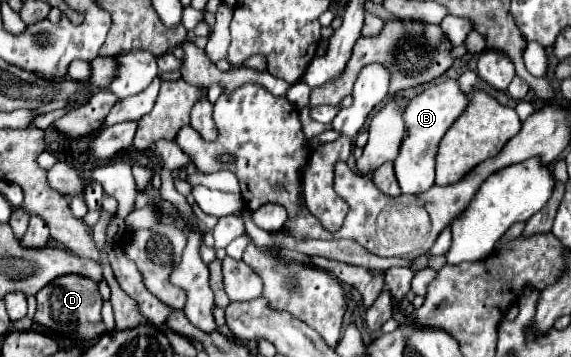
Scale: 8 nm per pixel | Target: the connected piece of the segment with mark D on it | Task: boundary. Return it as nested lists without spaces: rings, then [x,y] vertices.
[[[78,275],[58,277],[50,285],[40,289],[36,293],[36,299],[38,299],[38,309],[34,315],[34,323],[50,329],[54,335],[58,335],[62,339],[92,341],[106,333],[106,325],[100,315],[102,297],[100,297],[98,285],[94,281],[88,281]]]

